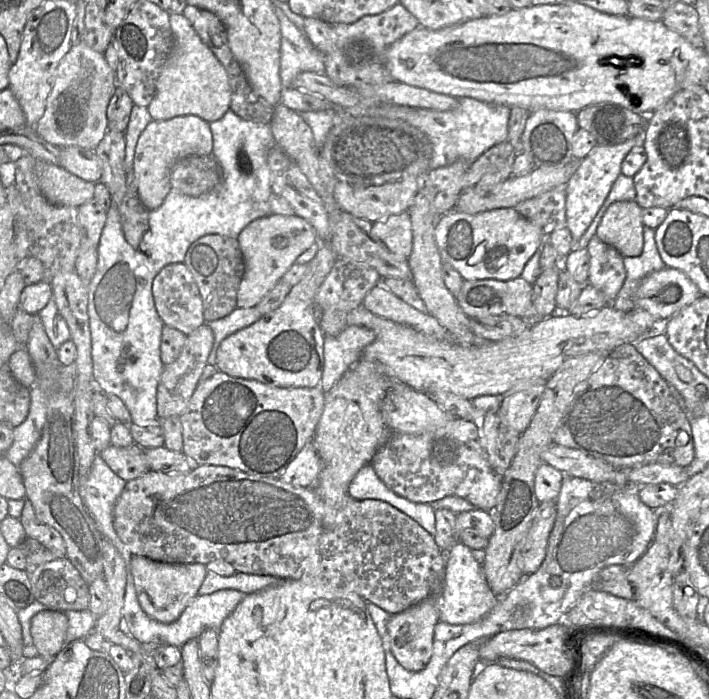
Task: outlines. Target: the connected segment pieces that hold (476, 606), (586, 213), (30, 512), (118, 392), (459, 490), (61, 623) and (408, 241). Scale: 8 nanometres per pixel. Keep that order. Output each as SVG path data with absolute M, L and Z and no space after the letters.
M460 541L447 552L444 585L441 592L433 596L437 596L439 621L451 625L474 623L489 613L498 602L498 596L488 586L482 565L474 558L471 549Z
M640 134L616 145L597 145L591 150L588 156L580 161L579 167L573 174L571 179L568 181L566 189L566 222L567 228L572 234L574 249L580 249L578 247L578 242L580 238L584 235L584 233L596 217L600 208L604 204L614 182L621 174L622 161L632 148L637 145L642 145L642 143L643 134Z
M28 499L25 500L20 521L26 537L33 538L51 551L66 556L66 547L61 534L36 518L33 505Z
M229 109L222 118L210 123L210 130L213 138L212 155L219 162L223 172L220 185L198 197L187 196L172 189L162 205L150 212L149 231L144 235L138 248L134 248L126 241L118 208L111 199L97 248L97 269L89 282L88 296L93 381L101 392L119 397L129 410L131 422L139 426L161 423L157 414L157 387L164 368L160 355L164 324L154 304L152 293L154 278L164 266L183 263L187 250L197 239L209 234L238 239L240 232L249 223L272 214L269 207L272 190L268 155L276 144L269 124L243 120Z
M452 417L444 426L425 434L392 432L375 452L370 465L380 480L394 493L415 503L432 503L449 496L458 496L479 510L490 511L496 505L502 478L491 467L482 445L482 430L470 419Z
M46 609L35 614L30 633L38 656L55 657L62 650L67 628L68 618L64 612Z
M408 211L372 223L372 234L397 258L407 260L412 252L412 224Z

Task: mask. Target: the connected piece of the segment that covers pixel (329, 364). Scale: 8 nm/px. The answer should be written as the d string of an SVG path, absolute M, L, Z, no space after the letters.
M348 326L337 336L324 340L324 368L319 387L326 393L361 358L363 350L375 340L373 330Z

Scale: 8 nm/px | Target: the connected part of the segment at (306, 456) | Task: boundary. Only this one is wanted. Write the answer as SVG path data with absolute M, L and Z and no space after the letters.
M309 441L291 461L280 479L286 483L311 487L321 471L321 460L312 441Z

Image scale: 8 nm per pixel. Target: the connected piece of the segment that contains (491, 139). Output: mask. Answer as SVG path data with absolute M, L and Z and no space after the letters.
M459 98L456 108L448 111L412 108L406 122L420 129L429 139L432 153L430 170L448 166L457 160L473 163L491 147L507 141L510 108L504 105L488 104L473 98Z

